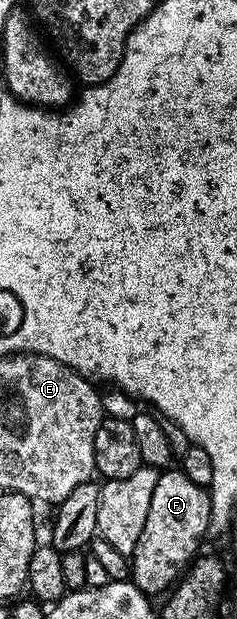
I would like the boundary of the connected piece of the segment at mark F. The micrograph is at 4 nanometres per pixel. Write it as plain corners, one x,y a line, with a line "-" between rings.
171,467
160,472
157,487
153,487
153,499
149,502
149,516
145,518
141,539
137,539
137,547
129,558
130,580
148,595
166,594
187,572
200,552
199,544
203,537
208,536
210,522
210,492
204,486
193,483
193,479
189,479
182,468

